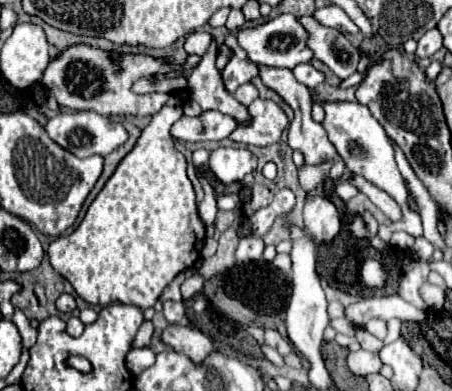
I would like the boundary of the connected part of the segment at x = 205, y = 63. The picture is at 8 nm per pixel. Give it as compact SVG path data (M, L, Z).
M211 38L209 50L203 54L201 64L191 72L189 76L189 94L191 98L203 108L203 110L219 110L223 114L229 114L243 124L249 122L247 108L239 104L221 82L221 74L215 68L215 54L217 54L217 42Z

